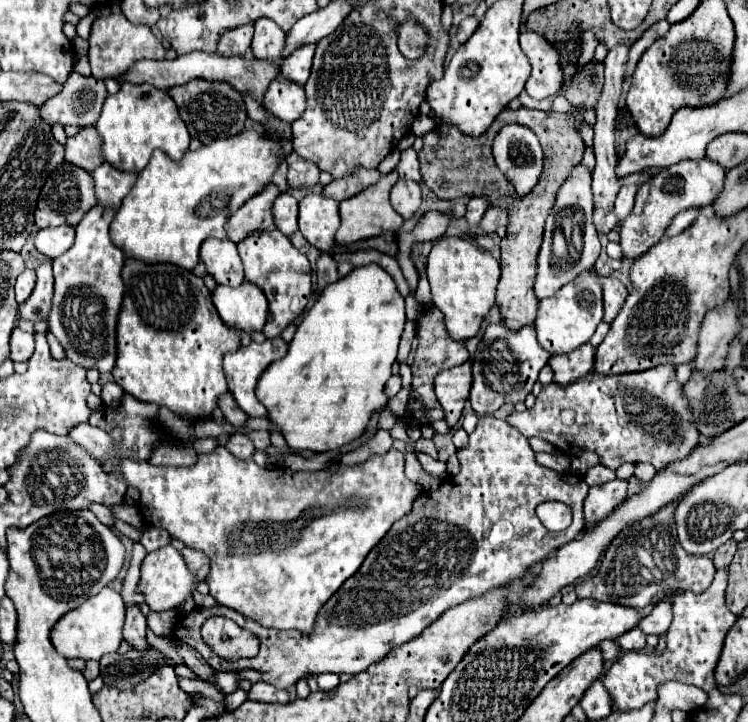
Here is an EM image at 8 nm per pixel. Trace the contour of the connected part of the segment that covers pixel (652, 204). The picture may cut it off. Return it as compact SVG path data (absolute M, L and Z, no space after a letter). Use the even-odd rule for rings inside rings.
M703 157L699 161L681 161L671 167L661 169L655 177L651 177L647 183L641 183L635 195L635 207L631 215L619 225L621 229L621 241L625 257L639 257L649 247L653 247L663 237L663 229L671 223L671 219L687 209L701 209L711 205L719 193L723 191L727 169L723 169L719 163Z

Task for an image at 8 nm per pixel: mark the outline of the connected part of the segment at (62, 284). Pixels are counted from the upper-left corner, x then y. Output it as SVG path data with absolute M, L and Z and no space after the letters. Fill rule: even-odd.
M95 207L75 227L77 237L73 247L53 261L55 295L47 315L49 331L63 345L67 359L85 367L109 373L117 361L117 319L123 301L121 269L123 253L109 239L109 223L115 211L103 215Z

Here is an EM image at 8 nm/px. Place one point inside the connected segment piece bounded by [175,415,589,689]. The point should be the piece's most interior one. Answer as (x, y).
(459, 542)

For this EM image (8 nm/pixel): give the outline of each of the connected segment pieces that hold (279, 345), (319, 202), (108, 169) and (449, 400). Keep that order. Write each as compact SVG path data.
M275 337L275 339L267 339L265 343L251 343L247 347L239 347L235 353L227 353L225 359L223 359L223 371L225 371L225 377L227 377L227 385L229 385L229 393L235 397L237 405L249 415L249 417L261 417L265 419L267 417L267 409L259 403L257 395L255 395L255 385L261 377L261 373L277 359L285 357L287 355L287 347L289 343L283 341L281 337Z
M317 193L299 201L299 231L319 251L327 253L335 245L339 223L339 201Z
M109 163L99 165L93 173L95 179L95 195L97 195L97 205L103 209L117 209L123 201L123 197L131 191L135 177L131 173L117 171Z
M463 363L451 369L443 369L435 377L435 393L445 411L445 421L449 427L455 427L463 405L471 389L471 363Z

